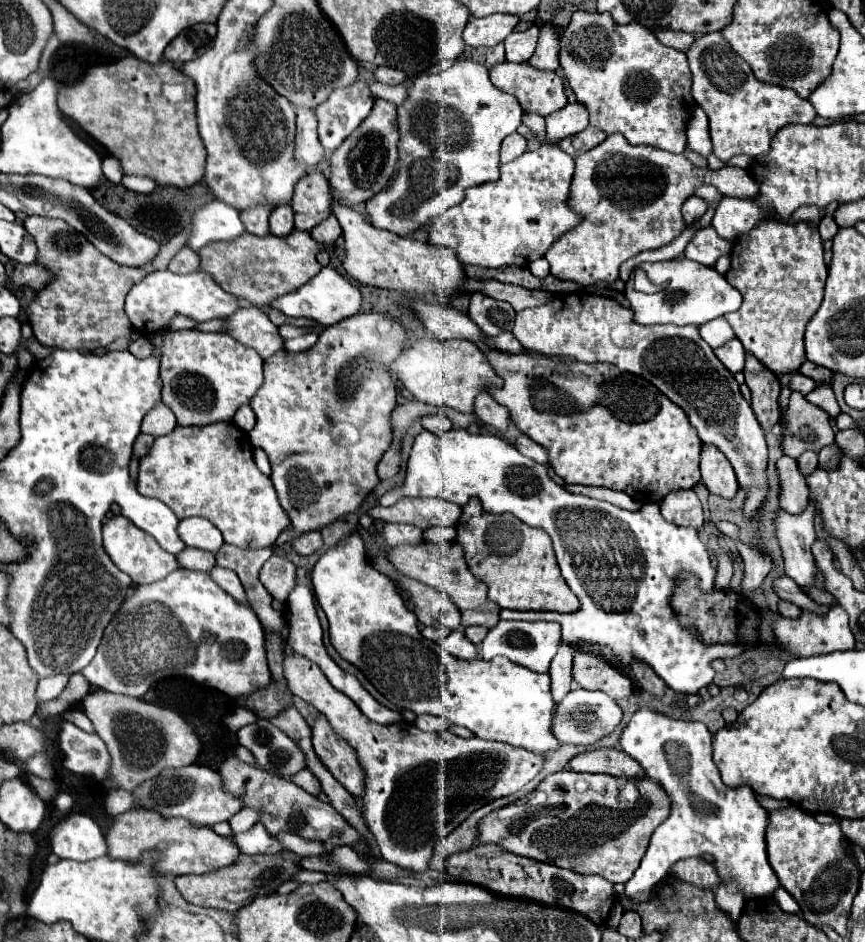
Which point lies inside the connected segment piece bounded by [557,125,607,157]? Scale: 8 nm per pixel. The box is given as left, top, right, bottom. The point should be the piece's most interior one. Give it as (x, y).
(591, 137)

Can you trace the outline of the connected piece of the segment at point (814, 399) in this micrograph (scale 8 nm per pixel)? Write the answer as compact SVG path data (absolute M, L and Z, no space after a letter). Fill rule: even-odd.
M819 385L815 387L809 395L807 395L807 401L811 401L813 405L821 407L823 411L827 411L831 417L837 417L841 413L839 405L837 405L837 399L835 399L835 393L829 385Z

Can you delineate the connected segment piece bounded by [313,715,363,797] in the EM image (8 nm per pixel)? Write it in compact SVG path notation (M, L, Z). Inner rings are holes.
M319 715L313 725L313 749L321 763L351 795L363 795L363 769L357 763L357 755L335 735L323 715Z

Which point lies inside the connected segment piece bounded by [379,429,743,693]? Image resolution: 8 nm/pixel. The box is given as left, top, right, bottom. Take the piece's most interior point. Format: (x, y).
(621, 564)

